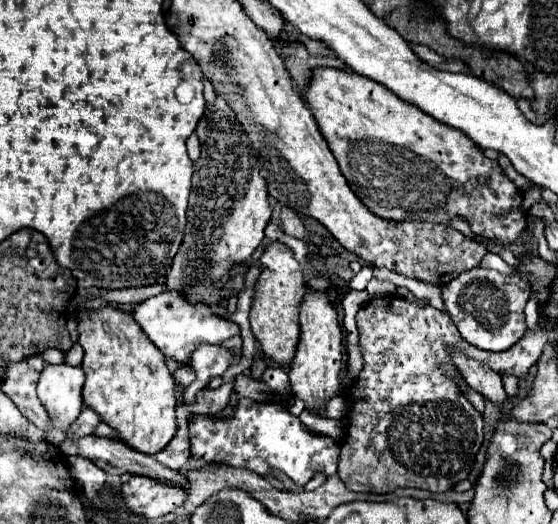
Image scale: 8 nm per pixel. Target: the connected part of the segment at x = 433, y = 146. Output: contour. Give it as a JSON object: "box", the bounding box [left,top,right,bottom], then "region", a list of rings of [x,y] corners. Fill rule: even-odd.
{"box":[303,69,525,245],"region":[[[313,69],[311,81],[303,95],[349,187],[375,215],[393,221],[419,219],[433,223],[447,223],[459,215],[467,219],[475,235],[499,241],[503,245],[513,243],[525,229],[525,213],[519,211],[523,195],[501,171],[497,161],[487,159],[473,141],[467,141],[467,137],[459,133],[459,129],[447,129],[441,121],[435,121],[421,109],[415,109],[415,105],[395,97],[395,93],[387,87],[341,69]]]}

